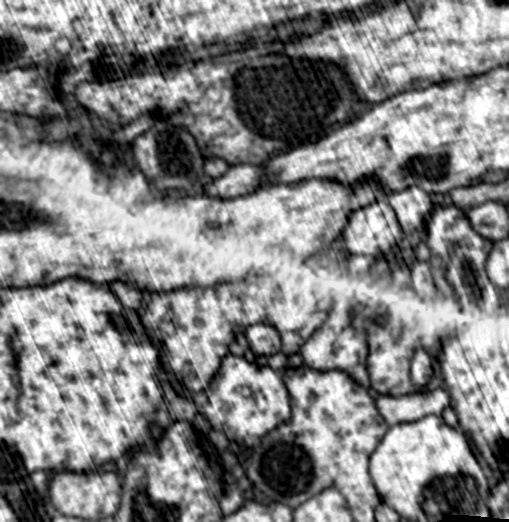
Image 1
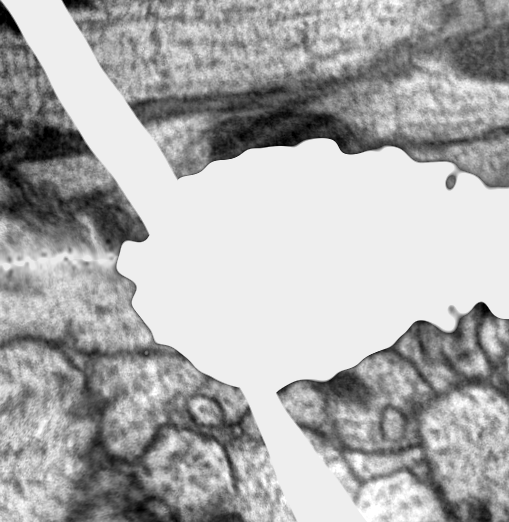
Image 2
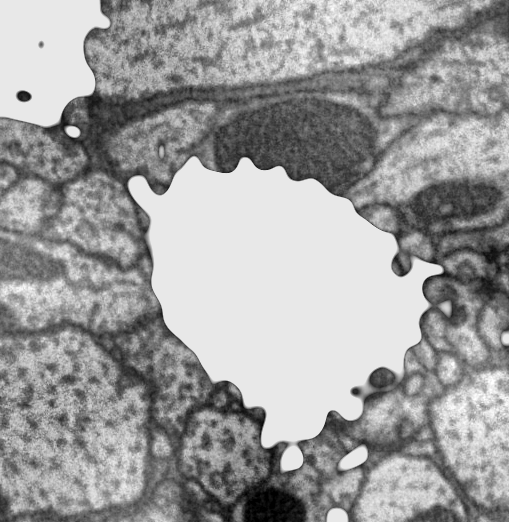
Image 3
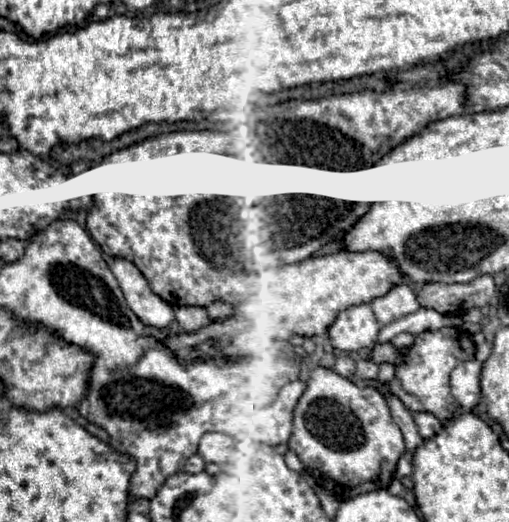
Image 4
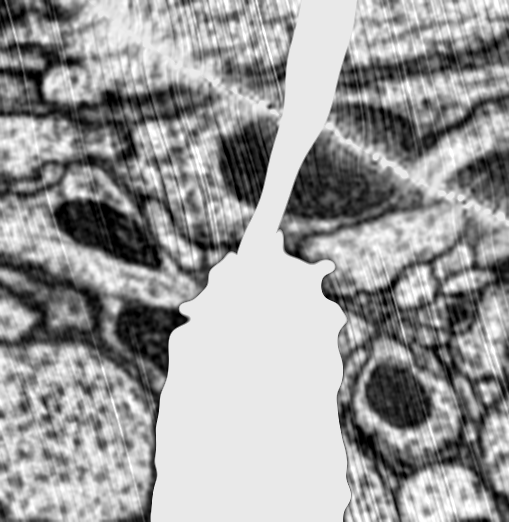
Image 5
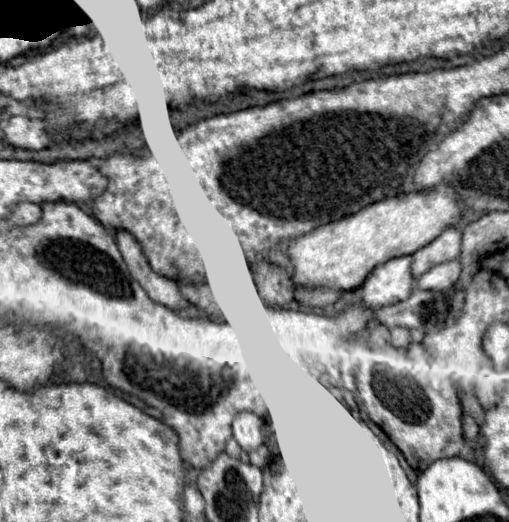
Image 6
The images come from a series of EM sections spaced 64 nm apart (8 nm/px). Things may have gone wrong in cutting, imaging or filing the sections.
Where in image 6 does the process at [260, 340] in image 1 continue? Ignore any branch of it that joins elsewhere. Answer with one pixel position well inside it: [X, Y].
[249, 432]

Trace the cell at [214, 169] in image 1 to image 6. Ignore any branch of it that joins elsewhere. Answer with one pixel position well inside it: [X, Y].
[207, 297]

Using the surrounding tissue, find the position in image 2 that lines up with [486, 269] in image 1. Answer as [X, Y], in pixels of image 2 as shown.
[477, 334]

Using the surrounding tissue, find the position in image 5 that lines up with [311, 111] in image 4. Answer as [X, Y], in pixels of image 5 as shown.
[356, 95]

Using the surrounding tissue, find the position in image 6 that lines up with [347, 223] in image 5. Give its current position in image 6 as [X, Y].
[321, 222]

